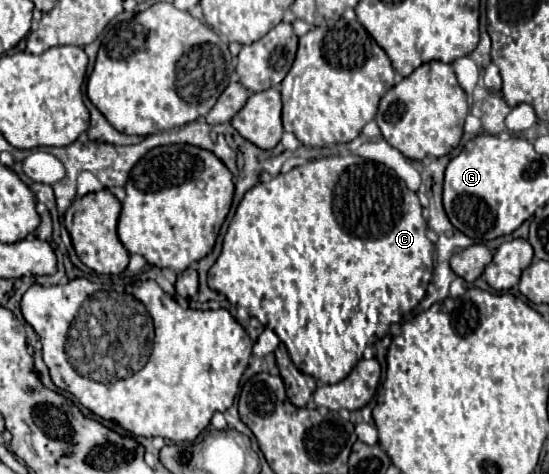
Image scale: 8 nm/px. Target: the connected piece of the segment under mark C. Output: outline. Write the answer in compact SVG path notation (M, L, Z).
M347 154L347 156L329 156L329 158L319 158L305 162L303 166L293 168L287 174L279 174L271 178L269 182L259 182L253 186L249 192L245 192L229 228L223 238L223 250L217 258L217 262L209 270L209 288L227 296L227 300L235 306L245 306L249 308L251 316L255 316L265 328L271 328L279 340L287 346L287 352L293 360L293 364L303 372L313 376L321 386L337 384L343 380L353 366L363 358L363 350L373 342L375 334L385 336L389 332L389 326L395 322L401 322L401 318L411 312L421 298L427 292L431 274L433 274L433 244L425 236L427 224L421 214L421 204L415 192L411 192L397 174L383 166L375 164L371 160L363 160L361 156Z

